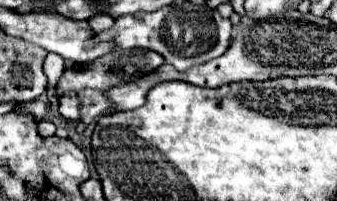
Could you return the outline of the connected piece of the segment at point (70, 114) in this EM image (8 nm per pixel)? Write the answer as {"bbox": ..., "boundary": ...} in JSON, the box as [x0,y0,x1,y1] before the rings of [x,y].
{"bbox":[59,94,81,120],"boundary":[[[65,94],[65,98],[59,100],[59,112],[67,120],[79,120],[79,116],[81,116],[79,108],[81,108],[81,102],[79,102],[77,94]]]}

